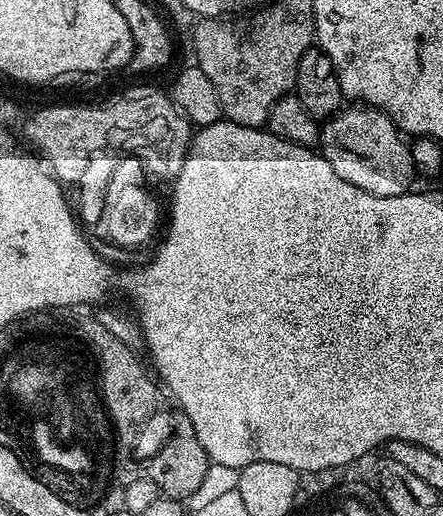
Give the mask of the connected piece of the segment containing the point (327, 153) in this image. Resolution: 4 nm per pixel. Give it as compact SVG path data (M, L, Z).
M344 106L336 115L323 121L321 128L324 129L320 132L318 148L326 162L334 166L334 174L346 178L346 182L358 186L358 190L366 190L366 194L378 194L378 198L394 198L413 191L412 180L417 179L417 174L412 161L412 149L394 121L384 112L367 106Z

